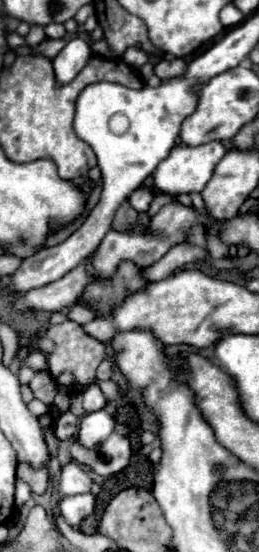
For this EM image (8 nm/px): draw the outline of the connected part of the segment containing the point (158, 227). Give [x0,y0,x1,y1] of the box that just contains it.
[95,202,215,276]

